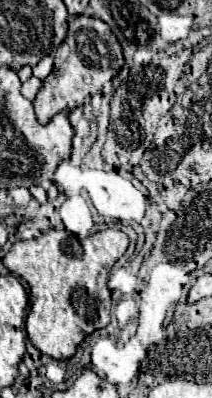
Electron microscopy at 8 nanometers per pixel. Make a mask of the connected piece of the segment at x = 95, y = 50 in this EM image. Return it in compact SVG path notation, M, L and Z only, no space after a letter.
M70 16L68 22L68 36L54 54L54 70L50 76L46 76L44 88L36 94L34 100L36 116L38 120L42 120L42 124L46 124L50 116L58 114L64 108L74 110L76 106L82 106L88 94L100 92L104 84L112 80L124 66L122 48L106 22L92 16Z

